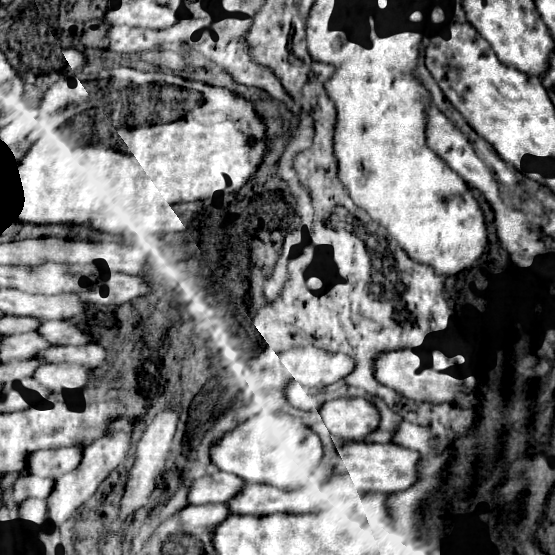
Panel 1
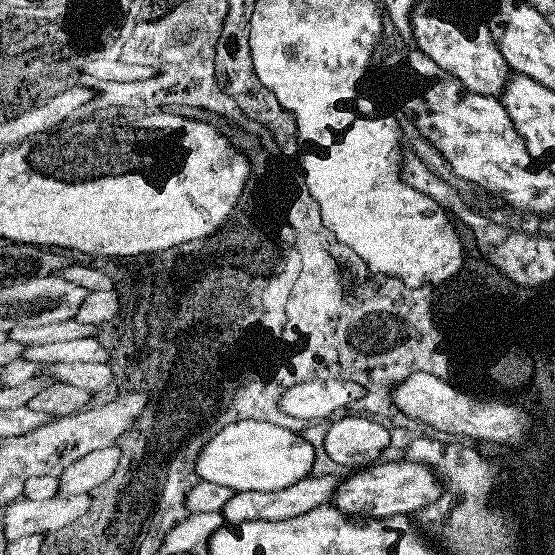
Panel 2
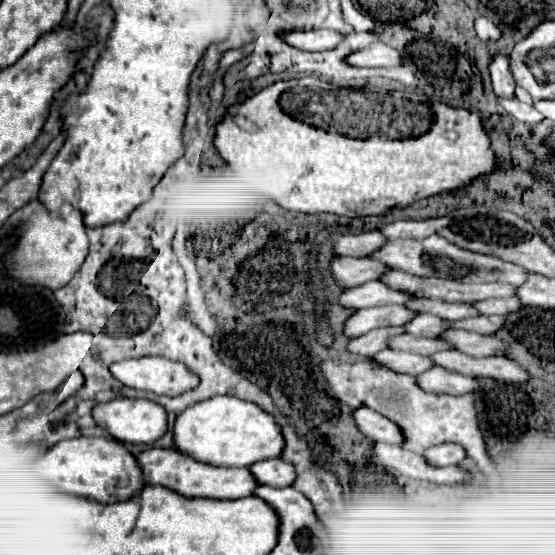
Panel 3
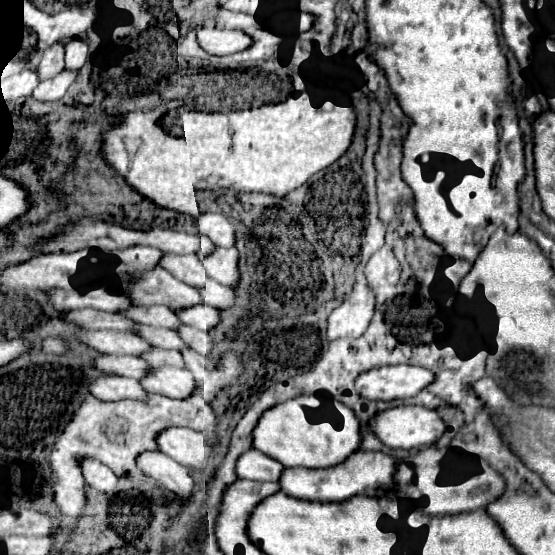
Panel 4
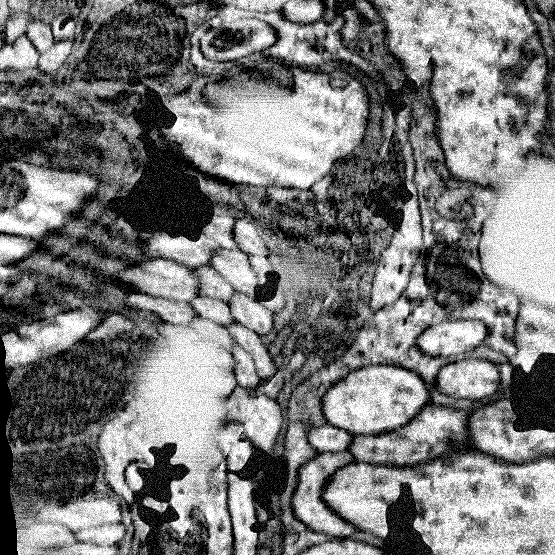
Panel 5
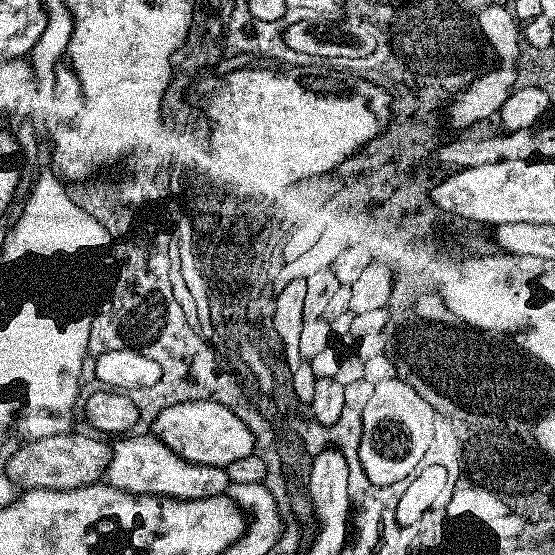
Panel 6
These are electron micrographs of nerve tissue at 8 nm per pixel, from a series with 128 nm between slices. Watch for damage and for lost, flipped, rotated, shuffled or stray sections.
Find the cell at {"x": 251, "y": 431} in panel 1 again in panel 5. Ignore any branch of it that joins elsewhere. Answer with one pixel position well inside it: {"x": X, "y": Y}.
{"x": 377, "y": 399}

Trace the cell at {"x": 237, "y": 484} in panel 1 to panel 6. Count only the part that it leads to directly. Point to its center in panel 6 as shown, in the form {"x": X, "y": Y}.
{"x": 253, "y": 469}

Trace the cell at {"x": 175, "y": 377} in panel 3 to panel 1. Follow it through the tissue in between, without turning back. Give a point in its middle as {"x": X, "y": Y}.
{"x": 303, "y": 368}

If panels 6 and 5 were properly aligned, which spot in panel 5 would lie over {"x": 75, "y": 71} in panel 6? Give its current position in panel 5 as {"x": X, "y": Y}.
{"x": 535, "y": 28}

